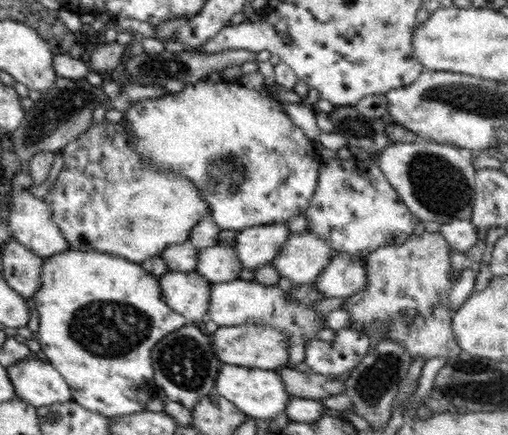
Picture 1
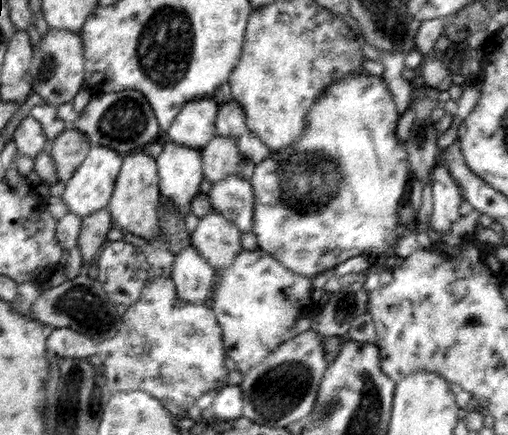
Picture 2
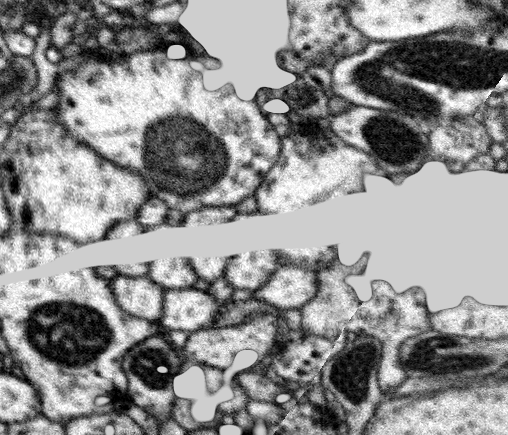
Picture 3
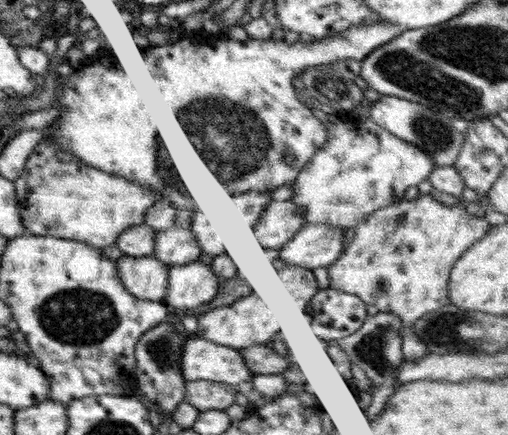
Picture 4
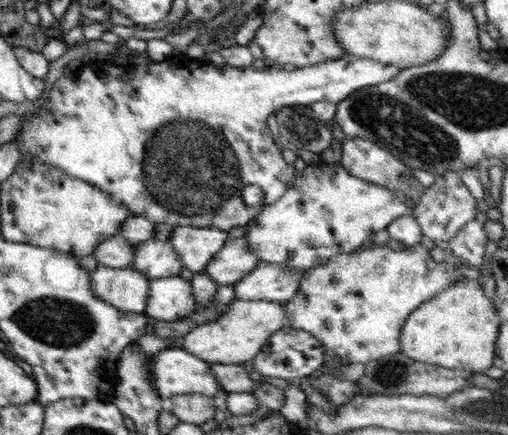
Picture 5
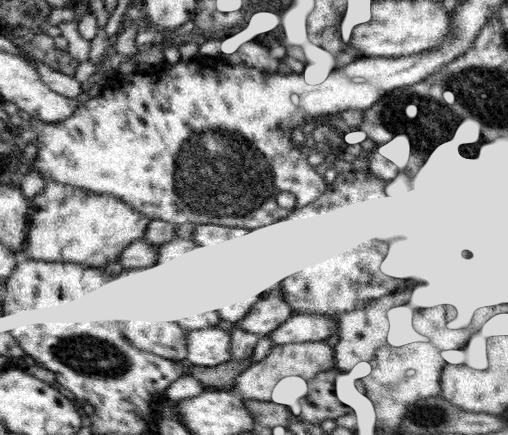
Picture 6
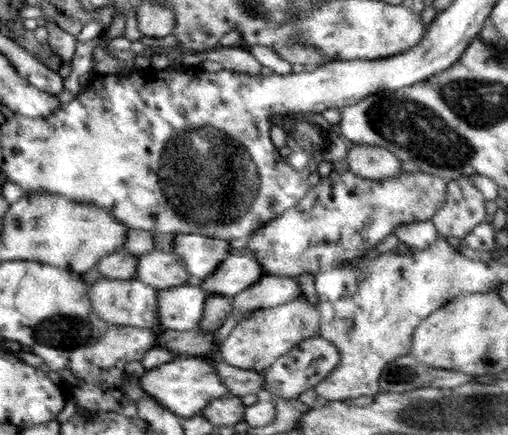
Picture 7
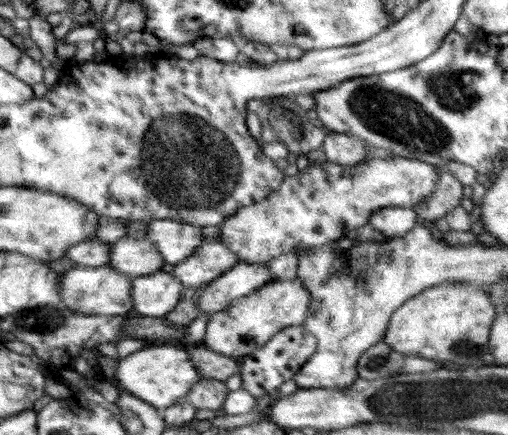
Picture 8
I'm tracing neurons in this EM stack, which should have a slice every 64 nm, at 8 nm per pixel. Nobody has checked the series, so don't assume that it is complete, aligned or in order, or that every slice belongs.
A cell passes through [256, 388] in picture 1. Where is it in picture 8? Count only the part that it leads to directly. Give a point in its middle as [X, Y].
[162, 375]

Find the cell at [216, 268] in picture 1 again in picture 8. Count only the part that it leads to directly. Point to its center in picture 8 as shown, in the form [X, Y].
[136, 257]

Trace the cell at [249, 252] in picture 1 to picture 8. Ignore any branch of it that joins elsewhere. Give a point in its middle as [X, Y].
[177, 242]

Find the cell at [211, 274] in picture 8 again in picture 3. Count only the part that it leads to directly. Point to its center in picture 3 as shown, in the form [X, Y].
[254, 264]

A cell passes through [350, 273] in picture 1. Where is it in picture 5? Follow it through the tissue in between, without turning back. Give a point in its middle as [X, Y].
[273, 283]

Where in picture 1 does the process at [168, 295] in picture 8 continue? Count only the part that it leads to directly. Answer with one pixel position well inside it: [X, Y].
[237, 302]

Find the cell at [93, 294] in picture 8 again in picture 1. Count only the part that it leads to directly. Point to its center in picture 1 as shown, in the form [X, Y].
[188, 292]

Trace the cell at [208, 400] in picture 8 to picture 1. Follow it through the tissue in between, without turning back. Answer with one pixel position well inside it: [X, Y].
[216, 418]

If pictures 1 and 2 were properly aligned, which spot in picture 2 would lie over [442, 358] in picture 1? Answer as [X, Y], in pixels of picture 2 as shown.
[105, 379]

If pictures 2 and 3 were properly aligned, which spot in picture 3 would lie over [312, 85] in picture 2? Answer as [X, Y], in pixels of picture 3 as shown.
[86, 148]

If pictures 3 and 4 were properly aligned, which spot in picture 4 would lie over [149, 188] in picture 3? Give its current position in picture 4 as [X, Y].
[165, 189]

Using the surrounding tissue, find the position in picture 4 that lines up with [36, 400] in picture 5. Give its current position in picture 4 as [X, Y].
[54, 400]

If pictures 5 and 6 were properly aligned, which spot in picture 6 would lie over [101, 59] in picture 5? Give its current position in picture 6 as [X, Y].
[130, 72]

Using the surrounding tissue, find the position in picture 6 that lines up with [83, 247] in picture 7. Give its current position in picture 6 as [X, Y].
[97, 243]

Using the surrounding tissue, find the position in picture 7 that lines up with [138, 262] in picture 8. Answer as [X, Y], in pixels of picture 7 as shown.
[157, 274]

